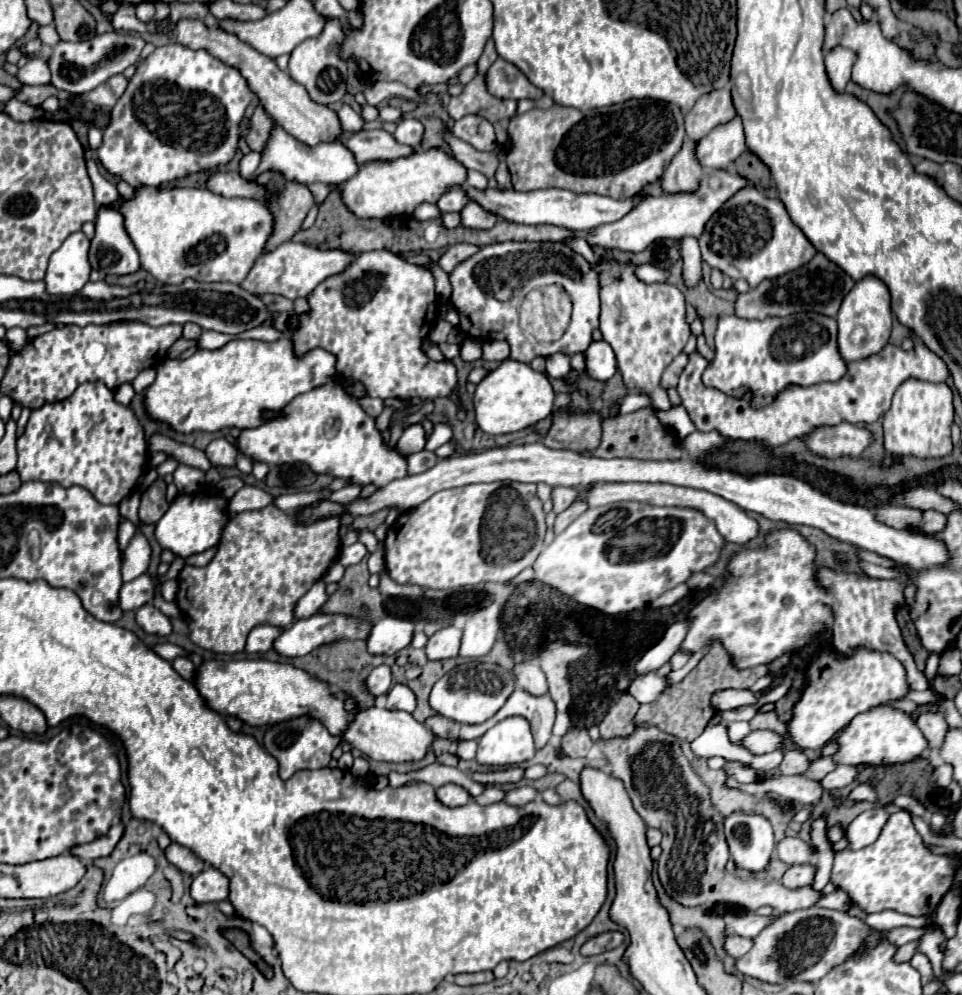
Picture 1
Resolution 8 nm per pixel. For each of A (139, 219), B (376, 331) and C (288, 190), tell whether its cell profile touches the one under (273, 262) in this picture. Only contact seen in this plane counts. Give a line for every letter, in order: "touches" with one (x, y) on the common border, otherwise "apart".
A: touches (251, 267)
B: touches (331, 275)
C: touches (278, 246)

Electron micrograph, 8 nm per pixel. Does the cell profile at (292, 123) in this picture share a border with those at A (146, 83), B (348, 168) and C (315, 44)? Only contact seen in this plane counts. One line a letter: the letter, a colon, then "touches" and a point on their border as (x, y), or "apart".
A: touches (221, 60)
B: touches (301, 141)
C: touches (307, 90)

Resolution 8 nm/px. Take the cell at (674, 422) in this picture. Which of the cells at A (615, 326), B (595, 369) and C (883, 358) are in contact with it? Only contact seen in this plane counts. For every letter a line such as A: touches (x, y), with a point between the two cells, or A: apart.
A: touches (664, 410)
B: apart
C: touches (689, 416)

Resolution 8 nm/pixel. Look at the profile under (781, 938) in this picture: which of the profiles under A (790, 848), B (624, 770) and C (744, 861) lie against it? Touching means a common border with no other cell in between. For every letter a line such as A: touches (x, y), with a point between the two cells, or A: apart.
A: apart
B: touches (797, 910)
C: apart

